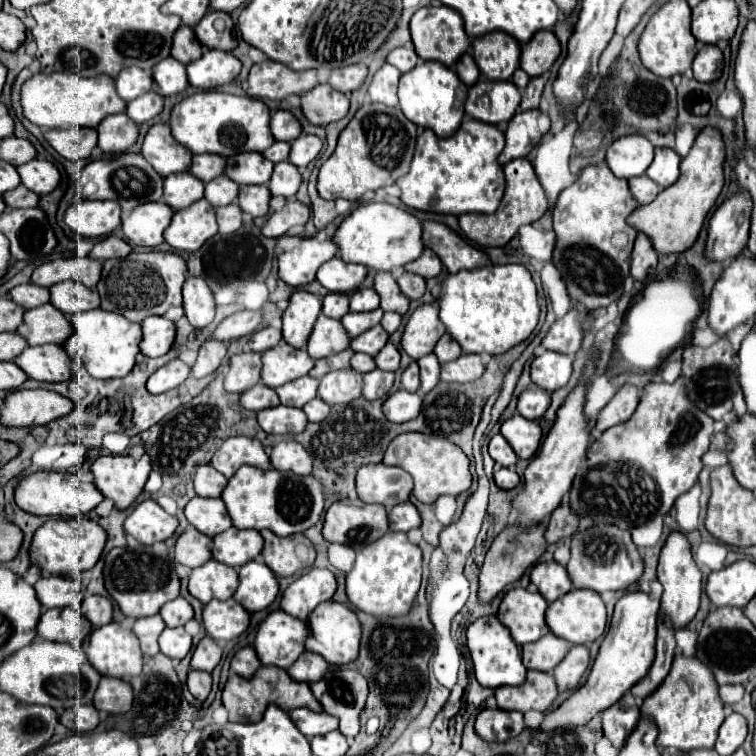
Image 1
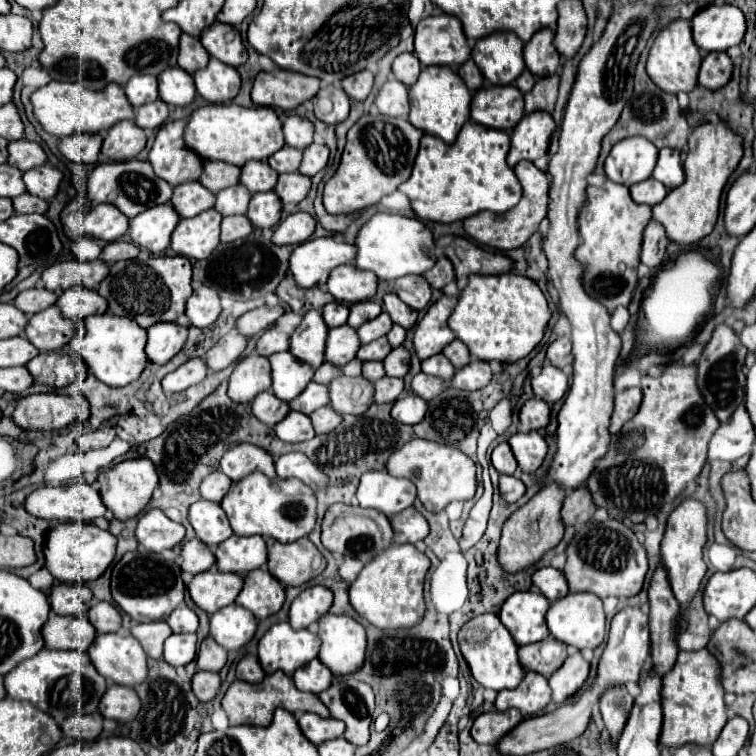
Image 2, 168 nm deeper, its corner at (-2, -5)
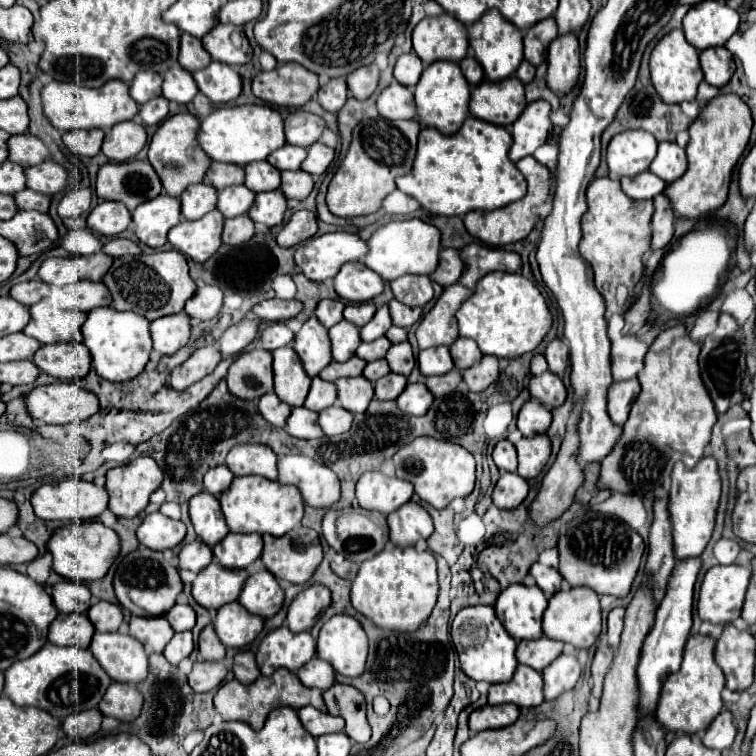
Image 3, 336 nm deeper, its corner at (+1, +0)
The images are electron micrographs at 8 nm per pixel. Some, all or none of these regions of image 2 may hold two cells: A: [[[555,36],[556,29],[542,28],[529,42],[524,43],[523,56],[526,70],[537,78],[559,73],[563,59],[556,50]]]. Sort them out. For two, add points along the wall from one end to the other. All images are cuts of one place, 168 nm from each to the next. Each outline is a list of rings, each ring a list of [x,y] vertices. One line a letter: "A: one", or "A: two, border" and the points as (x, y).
A: one

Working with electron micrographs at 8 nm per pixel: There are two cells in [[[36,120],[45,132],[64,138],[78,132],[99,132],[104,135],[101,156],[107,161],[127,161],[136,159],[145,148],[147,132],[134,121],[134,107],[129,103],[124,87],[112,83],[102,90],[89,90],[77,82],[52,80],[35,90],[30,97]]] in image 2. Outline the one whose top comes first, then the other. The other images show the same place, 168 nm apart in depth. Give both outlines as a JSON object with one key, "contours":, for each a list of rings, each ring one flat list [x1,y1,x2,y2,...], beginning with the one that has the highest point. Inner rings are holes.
{"contours":[[[52,80,35,90,30,97,36,120,45,132,64,138,78,132,99,132,104,134,116,122,134,120,134,107,129,103,124,87,112,83,102,90,89,90,77,82]],[[122,120,104,132,101,156,107,161,127,161,136,159,145,148,147,132,139,128,134,120]]]}

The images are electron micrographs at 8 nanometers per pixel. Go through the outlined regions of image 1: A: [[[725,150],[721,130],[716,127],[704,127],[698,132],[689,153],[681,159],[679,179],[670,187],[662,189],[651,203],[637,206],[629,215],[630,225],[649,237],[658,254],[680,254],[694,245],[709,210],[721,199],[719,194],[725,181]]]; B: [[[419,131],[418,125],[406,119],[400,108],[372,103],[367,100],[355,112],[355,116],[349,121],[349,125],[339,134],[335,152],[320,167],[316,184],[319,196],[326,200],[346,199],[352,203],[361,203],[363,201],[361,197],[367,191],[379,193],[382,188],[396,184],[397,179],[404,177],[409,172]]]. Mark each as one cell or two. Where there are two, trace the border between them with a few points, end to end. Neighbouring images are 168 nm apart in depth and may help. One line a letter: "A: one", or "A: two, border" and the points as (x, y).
A: one
B: one

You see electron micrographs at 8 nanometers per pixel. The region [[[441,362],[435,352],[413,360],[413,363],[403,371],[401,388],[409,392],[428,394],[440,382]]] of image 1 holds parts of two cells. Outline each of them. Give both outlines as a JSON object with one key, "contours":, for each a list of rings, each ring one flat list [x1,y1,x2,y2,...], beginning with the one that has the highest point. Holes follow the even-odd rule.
{"contours":[[[435,352,429,353,416,360,420,368,420,389,418,393,421,395,428,394,431,389,436,387,440,382,441,362,438,360]],[[416,360,407,367,401,376,401,388,409,392,418,392,420,389,420,368]]]}

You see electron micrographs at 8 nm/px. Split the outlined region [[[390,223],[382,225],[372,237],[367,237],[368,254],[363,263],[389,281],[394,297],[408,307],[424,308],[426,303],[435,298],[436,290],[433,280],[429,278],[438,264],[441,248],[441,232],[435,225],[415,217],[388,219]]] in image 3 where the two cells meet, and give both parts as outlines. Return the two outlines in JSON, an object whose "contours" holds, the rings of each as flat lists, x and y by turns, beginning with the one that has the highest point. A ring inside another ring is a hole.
{"contours":[[[415,217,388,219,372,237,367,237,368,254,363,263,382,277,384,282,395,281,404,275,427,275,434,273,438,264,441,248,441,232,435,225]],[[409,274,397,277,389,284,397,301,408,307,424,308,426,303,435,298,437,289,432,287,432,282,433,280,427,275]]]}

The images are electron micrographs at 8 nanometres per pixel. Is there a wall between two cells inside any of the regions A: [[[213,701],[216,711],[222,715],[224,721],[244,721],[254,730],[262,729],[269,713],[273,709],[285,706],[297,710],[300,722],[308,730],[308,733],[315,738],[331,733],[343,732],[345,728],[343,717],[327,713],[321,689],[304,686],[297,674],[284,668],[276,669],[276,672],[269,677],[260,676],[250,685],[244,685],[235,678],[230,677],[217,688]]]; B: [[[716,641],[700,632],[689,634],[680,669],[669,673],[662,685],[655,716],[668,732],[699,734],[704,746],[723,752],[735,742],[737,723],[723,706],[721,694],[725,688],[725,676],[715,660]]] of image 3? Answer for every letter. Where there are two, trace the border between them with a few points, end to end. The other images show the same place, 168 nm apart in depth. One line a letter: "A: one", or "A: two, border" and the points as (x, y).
A: two, border (297, 710), (302, 706), (311, 705), (326, 712)
B: two, border (723, 708), (711, 722), (701, 735)

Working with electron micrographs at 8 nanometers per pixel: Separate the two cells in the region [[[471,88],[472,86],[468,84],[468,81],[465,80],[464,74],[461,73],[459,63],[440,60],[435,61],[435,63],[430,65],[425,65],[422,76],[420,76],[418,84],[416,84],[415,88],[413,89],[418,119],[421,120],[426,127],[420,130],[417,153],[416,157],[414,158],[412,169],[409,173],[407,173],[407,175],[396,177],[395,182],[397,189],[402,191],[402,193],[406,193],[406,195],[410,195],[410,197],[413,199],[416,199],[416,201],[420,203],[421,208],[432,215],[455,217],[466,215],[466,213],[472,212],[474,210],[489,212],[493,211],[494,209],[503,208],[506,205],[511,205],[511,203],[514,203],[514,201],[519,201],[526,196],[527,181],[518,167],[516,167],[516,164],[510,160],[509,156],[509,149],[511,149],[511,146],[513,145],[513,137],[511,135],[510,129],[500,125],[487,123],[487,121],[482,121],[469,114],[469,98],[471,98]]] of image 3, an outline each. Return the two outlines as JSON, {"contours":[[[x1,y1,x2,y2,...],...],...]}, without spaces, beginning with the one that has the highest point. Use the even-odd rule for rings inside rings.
{"contours":[[[440,60,425,65,422,76,413,89,418,119,427,127,438,129,443,135,452,135,460,130,460,126,469,114,469,98,472,86,461,73,459,63]],[[469,116,464,121,463,125,460,126,460,130,452,135,443,135,438,129,432,127,425,127,420,130,417,153,414,158,413,167,407,175,396,177,397,189,410,195,413,199,416,199,423,210,432,215,444,216,444,217,455,217,463,216,466,213,472,212,474,210,482,210,485,212,493,211,494,209,503,208,506,205,511,205,514,201,519,201,526,196,527,192,527,181,522,175,521,171,516,167,516,164,510,160,509,149,513,145,513,137,511,135,510,129,502,127,500,125,494,125,492,123,487,123,487,121,482,121,474,116]]]}

